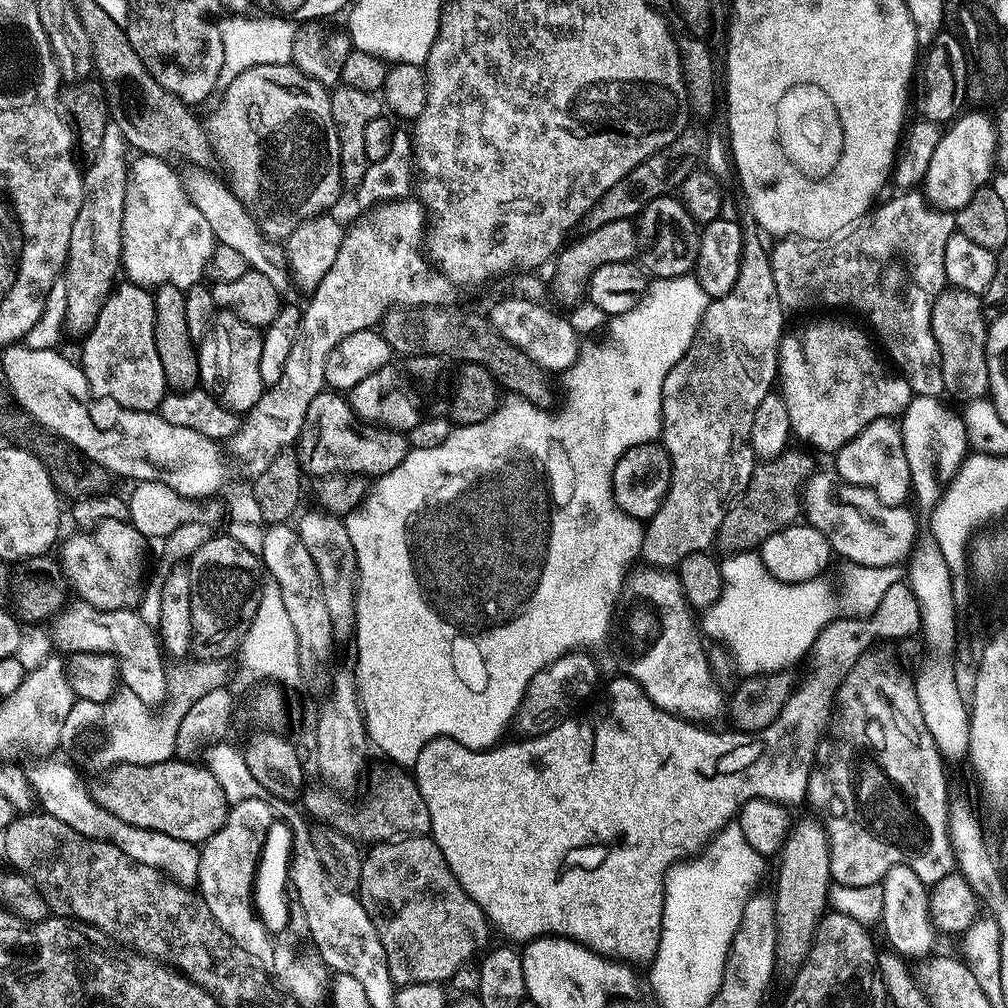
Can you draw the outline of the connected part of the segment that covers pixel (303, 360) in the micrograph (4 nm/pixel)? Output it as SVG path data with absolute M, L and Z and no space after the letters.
M405 198L385 203L379 208L382 209L374 213L369 220L364 220L345 231L342 250L338 250L338 258L334 258L330 274L326 274L326 278L322 278L315 292L307 297L308 305L303 305L300 334L294 346L290 346L290 358L286 358L282 378L278 378L272 388L265 388L256 405L243 417L240 429L232 435L232 452L249 468L249 473L266 470L266 466L270 466L270 462L274 462L278 454L289 451L299 441L302 422L306 422L306 410L310 402L319 392L325 391L326 360L344 338L350 337L350 334L356 331L373 329L381 323L393 306L422 308L455 305L457 285L451 277L445 276L439 267L431 268L428 265L429 257L423 256L423 252L426 252L424 223L427 220L429 223L430 220L425 205L419 199Z

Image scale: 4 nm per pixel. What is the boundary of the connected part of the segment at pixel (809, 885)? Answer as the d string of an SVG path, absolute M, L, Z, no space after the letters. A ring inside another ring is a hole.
M815 815L806 816L789 827L788 836L778 853L778 872L776 874L776 890L772 895L775 900L775 922L777 928L777 959L783 962L801 963L808 956L812 936L828 906L828 897L832 888L832 871L830 870L828 834L823 821Z

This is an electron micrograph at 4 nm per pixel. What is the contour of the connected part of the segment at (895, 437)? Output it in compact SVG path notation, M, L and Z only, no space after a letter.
M885 418L870 422L846 446L834 453L834 471L847 484L868 488L882 502L903 505L913 495L909 463L903 450L901 425L895 419Z

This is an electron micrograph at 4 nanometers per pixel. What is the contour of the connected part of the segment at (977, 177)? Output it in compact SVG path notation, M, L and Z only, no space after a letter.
M967 112L957 116L943 129L938 146L934 146L934 158L930 158L928 173L922 181L923 189L930 197L931 203L939 209L955 210L966 206L966 202L974 198L976 191L993 179L992 168L997 167L997 121L984 112Z

